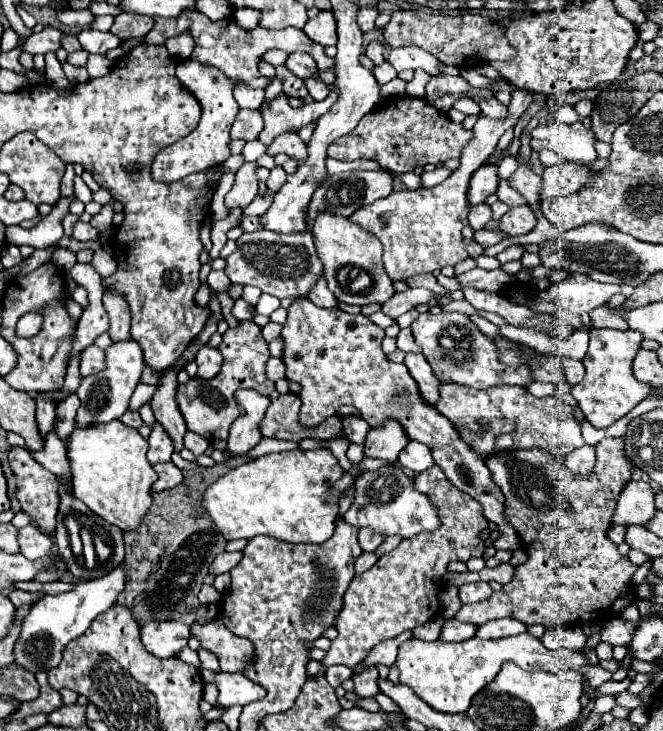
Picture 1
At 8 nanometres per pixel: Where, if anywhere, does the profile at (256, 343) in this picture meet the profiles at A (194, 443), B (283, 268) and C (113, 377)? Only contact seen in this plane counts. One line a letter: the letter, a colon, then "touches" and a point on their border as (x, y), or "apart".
A: touches (200, 435)
B: apart
C: apart

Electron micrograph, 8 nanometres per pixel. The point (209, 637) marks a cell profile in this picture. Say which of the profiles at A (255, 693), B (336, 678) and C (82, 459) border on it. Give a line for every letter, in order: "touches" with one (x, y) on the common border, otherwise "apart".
A: touches (231, 672)
B: apart
C: apart

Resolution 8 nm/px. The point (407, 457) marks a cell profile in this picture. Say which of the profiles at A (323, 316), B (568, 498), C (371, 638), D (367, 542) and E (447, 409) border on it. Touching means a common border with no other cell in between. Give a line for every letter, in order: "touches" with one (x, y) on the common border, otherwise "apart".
A: touches (425, 446)
B: apart
C: touches (426, 468)
D: apart
E: apart

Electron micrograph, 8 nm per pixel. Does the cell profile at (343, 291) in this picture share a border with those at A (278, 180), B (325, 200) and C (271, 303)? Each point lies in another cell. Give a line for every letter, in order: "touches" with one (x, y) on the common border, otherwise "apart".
A: apart
B: touches (328, 212)
C: apart

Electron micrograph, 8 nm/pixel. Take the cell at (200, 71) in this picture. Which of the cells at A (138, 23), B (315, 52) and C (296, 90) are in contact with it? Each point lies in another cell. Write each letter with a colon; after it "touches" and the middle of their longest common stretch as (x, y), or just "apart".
A: apart
B: touches (215, 68)
C: apart

